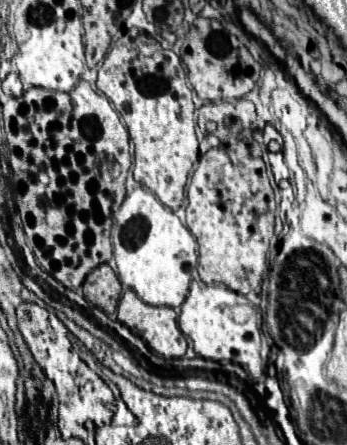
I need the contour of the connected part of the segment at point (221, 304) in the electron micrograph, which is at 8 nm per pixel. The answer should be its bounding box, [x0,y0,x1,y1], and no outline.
[179,282,265,378]

